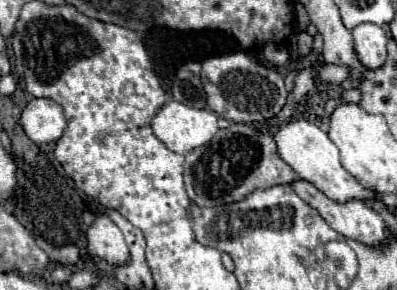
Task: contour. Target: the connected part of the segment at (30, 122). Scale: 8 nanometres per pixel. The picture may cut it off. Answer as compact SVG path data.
M32 99L22 111L22 127L36 145L58 141L64 133L66 117L52 99Z

